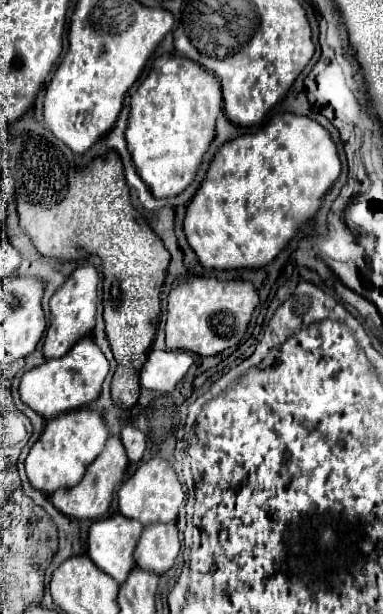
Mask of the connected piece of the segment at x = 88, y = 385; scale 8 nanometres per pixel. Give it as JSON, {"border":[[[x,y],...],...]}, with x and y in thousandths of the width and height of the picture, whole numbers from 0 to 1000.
{"border":[[[217,549],[211,555],[201,555],[201,562],[191,562],[175,578],[154,585],[128,585],[112,594],[70,604],[50,624],[50,647],[76,666],[117,682],[133,682],[154,673],[243,656],[264,640],[264,624],[274,621],[279,607],[285,588],[264,575],[264,568],[248,562],[243,549]]]}

